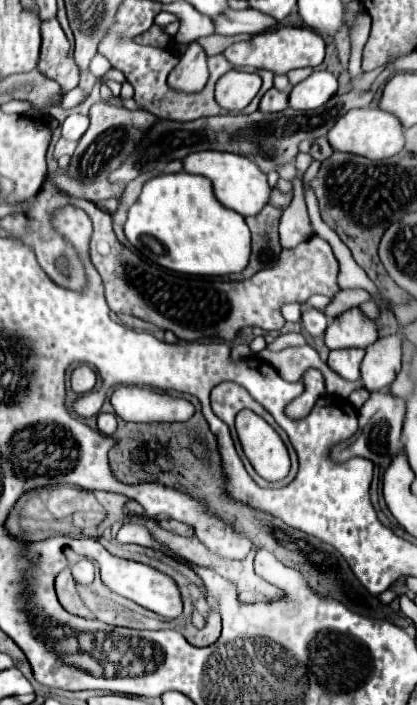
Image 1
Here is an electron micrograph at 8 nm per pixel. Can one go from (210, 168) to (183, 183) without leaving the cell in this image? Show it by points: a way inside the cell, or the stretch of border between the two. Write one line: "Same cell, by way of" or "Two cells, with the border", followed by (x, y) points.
Two cells, with the border (183, 171), (187, 172), (187, 174), (201, 175), (208, 178), (211, 181), (217, 200), (225, 208), (234, 210), (245, 217)

